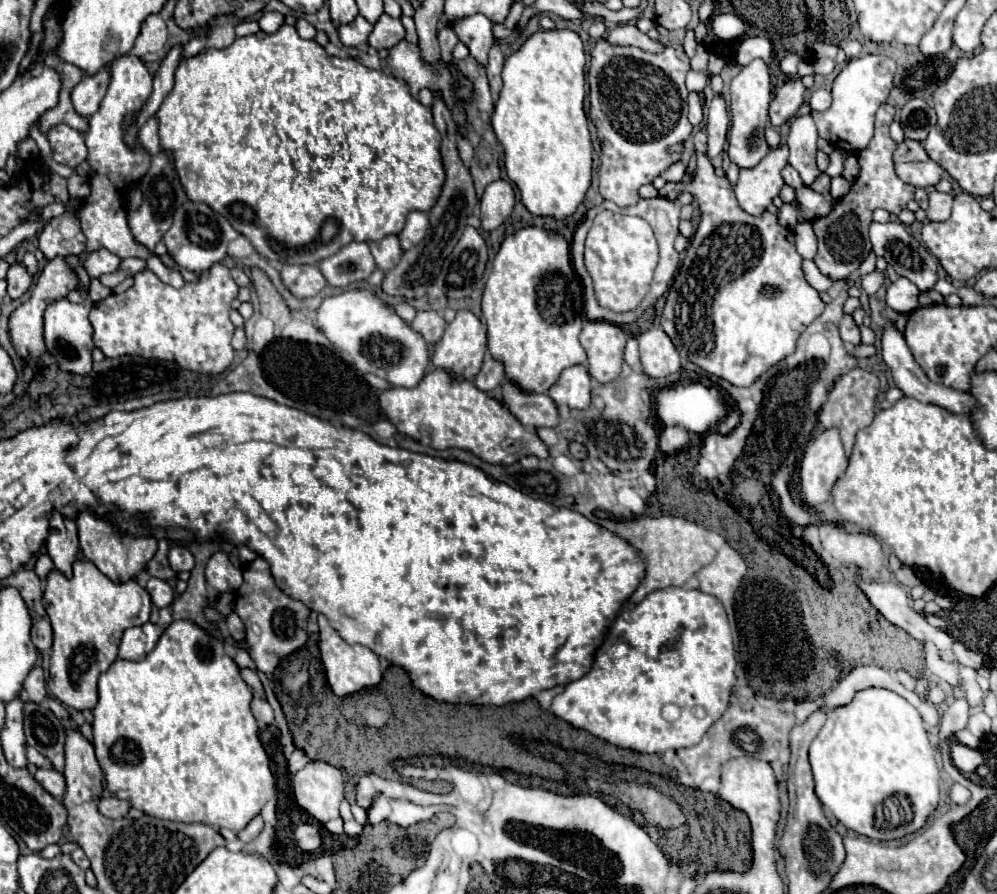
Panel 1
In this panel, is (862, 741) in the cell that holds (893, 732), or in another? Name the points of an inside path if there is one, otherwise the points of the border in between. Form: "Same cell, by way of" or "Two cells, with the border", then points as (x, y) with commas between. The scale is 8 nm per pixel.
Same cell, by way of (879, 740)

